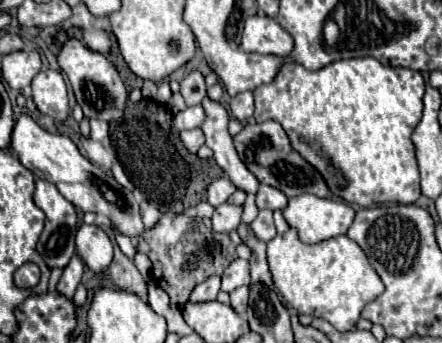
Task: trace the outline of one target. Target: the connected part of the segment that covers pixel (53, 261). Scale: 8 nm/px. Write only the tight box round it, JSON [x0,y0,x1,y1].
[34,181,76,269]

